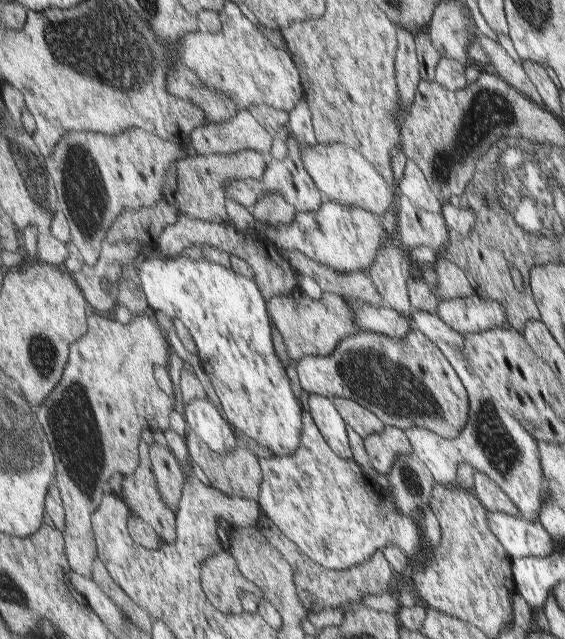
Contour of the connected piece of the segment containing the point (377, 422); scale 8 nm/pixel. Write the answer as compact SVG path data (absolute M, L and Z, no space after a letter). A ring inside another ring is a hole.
M342 397L333 399L333 402L338 406L339 413L342 413L348 427L352 427L365 440L371 434L382 434L386 430L384 421L363 404Z

